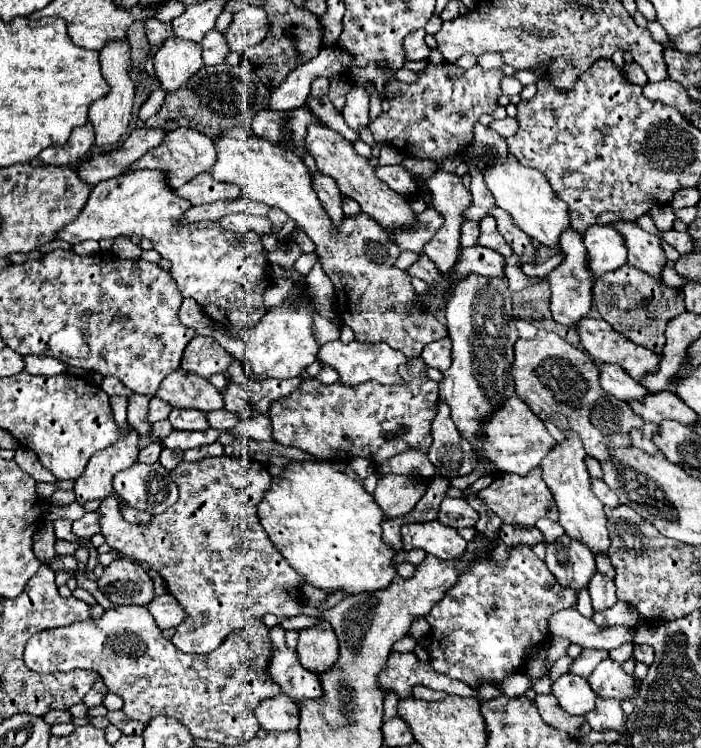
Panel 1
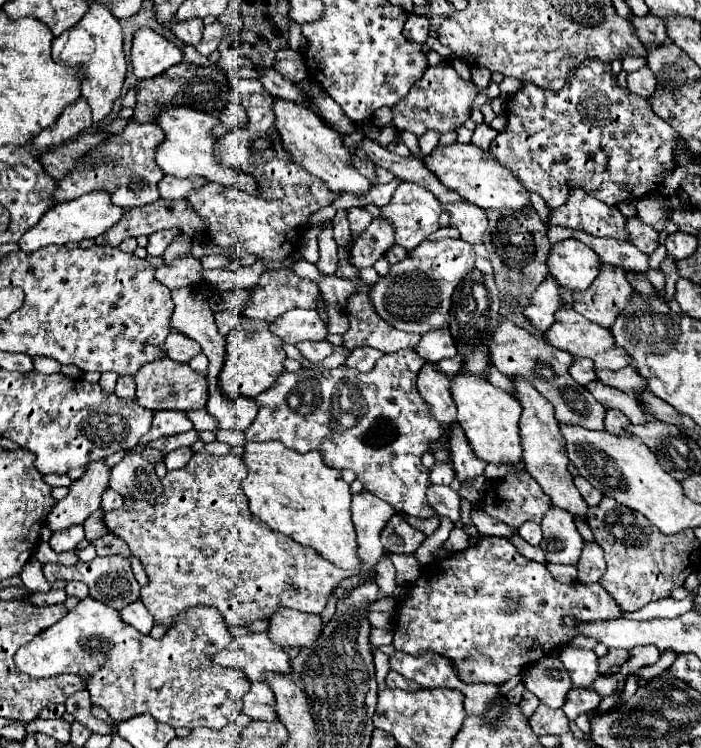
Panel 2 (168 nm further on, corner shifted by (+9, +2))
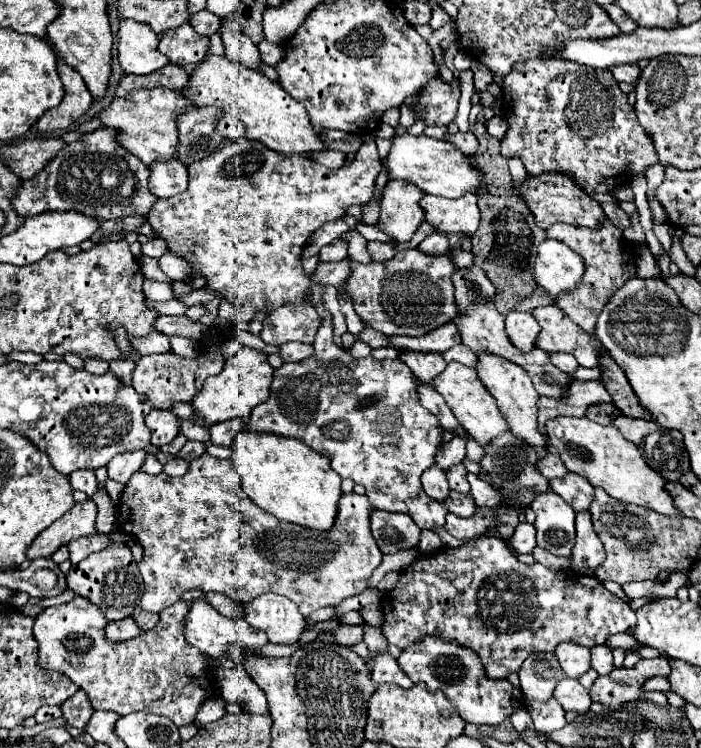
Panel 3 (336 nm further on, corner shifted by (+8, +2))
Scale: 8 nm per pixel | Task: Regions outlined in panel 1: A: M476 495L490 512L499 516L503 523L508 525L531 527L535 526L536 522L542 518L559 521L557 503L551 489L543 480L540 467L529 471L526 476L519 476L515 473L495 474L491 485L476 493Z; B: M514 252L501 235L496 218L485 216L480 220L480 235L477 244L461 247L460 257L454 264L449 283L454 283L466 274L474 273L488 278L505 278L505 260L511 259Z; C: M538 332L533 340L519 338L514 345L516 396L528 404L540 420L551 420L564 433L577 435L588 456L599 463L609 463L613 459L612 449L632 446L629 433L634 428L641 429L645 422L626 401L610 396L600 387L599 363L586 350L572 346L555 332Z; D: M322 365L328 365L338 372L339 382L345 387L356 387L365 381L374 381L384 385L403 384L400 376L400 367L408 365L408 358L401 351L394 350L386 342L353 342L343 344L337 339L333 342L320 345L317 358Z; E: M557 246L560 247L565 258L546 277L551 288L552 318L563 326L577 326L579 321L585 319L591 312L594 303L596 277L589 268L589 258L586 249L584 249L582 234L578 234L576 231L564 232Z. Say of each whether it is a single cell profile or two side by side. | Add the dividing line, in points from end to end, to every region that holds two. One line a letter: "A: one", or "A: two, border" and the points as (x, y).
A: one
B: two, border (477, 243), (491, 247), (506, 258)
C: one
D: one
E: one

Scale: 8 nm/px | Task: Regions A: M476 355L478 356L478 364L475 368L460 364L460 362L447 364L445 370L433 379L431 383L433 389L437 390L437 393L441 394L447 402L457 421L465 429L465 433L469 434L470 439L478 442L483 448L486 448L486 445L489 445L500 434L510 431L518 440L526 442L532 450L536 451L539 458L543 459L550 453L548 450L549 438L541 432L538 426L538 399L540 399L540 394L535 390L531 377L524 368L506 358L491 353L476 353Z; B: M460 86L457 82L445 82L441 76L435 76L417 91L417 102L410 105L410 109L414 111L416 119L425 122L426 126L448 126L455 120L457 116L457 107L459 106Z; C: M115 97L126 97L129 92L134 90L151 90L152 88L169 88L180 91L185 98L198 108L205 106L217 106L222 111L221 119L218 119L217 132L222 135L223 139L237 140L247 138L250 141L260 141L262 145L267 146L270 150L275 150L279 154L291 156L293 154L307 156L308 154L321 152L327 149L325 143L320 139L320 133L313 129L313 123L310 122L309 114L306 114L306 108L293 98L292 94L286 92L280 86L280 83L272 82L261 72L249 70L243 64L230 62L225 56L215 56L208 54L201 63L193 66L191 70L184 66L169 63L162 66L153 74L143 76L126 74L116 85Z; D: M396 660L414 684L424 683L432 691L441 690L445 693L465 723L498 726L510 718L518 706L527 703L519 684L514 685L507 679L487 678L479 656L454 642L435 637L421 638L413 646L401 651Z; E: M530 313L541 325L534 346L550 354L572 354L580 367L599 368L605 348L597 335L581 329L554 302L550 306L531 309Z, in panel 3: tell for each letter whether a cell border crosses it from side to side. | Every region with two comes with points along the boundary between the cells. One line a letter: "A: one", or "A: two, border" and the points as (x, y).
A: two, border (475, 368), (477, 377), (496, 402), (510, 430)
B: one
C: two, border (190, 70), (188, 85), (180, 91)
D: one
E: one

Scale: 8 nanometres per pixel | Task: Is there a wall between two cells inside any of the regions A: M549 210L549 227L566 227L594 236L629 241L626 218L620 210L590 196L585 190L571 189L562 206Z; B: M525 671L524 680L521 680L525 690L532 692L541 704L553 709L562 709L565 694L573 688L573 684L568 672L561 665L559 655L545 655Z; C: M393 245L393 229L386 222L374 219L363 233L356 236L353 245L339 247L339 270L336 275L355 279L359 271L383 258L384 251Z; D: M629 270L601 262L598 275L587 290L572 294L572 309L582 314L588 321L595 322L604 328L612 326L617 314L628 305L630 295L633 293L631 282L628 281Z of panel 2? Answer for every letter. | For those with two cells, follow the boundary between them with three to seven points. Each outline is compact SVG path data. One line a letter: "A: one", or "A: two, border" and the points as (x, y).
A: one
B: one
C: two, border (350, 246), (348, 262), (359, 270)
D: one

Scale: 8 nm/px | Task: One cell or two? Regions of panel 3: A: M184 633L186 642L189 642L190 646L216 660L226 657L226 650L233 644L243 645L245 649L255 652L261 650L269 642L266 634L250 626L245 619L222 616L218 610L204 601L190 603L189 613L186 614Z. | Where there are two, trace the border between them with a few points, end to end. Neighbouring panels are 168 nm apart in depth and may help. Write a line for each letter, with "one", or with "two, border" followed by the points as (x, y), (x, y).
A: one

